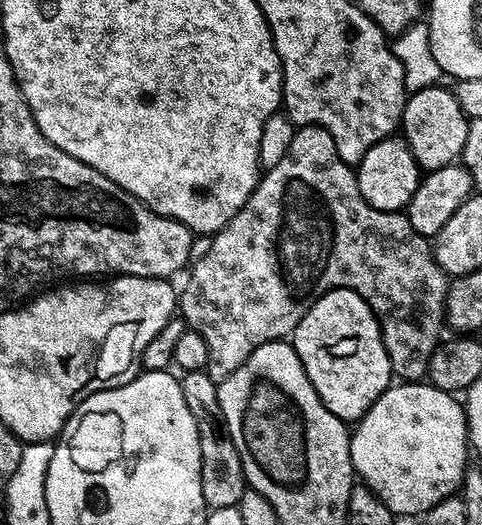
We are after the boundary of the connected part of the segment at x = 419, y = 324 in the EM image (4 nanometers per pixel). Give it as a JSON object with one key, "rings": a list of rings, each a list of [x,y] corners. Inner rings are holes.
{"rings":[[[317,125],[300,126],[293,134],[291,147],[287,147],[287,155],[283,155],[283,159],[279,159],[275,167],[266,169],[260,174],[257,186],[253,188],[253,194],[247,199],[247,203],[243,203],[241,210],[218,233],[212,234],[212,238],[213,242],[211,248],[207,250],[207,255],[192,262],[193,278],[189,281],[189,301],[182,300],[179,305],[179,313],[186,326],[194,329],[196,333],[205,334],[209,352],[207,372],[211,380],[218,383],[224,381],[227,375],[231,375],[231,371],[238,369],[248,359],[251,351],[255,351],[255,347],[263,343],[292,338],[299,319],[307,315],[310,305],[314,305],[319,297],[331,289],[355,291],[371,306],[381,326],[381,338],[385,340],[385,350],[393,368],[394,378],[405,383],[417,383],[428,374],[429,360],[438,347],[439,338],[442,336],[441,329],[443,330],[445,325],[445,296],[449,290],[450,278],[439,267],[430,238],[419,235],[419,231],[411,227],[409,218],[404,212],[376,209],[367,203],[367,199],[363,199],[354,166],[348,165],[341,158],[335,147],[335,139],[331,139],[331,135],[325,129]]]}

